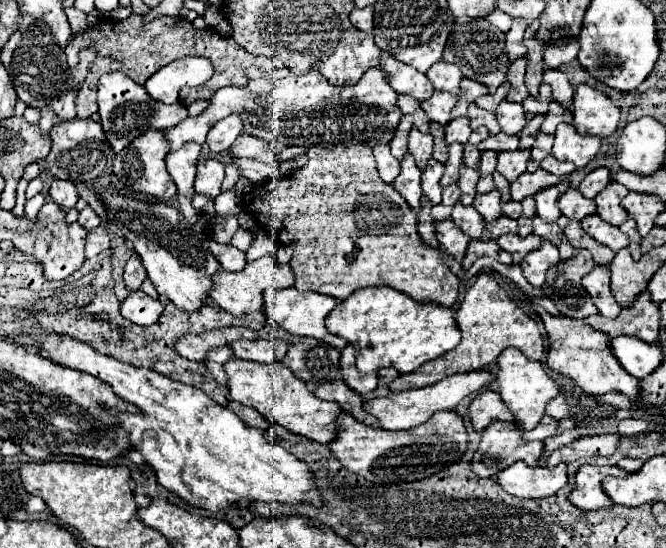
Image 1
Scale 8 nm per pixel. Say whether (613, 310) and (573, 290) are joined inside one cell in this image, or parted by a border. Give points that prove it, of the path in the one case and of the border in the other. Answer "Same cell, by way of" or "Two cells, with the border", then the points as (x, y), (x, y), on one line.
Two cells, with the border (597, 265), (594, 269), (591, 269), (590, 274), (584, 276), (582, 286), (590, 294), (591, 301), (596, 305), (599, 315)

